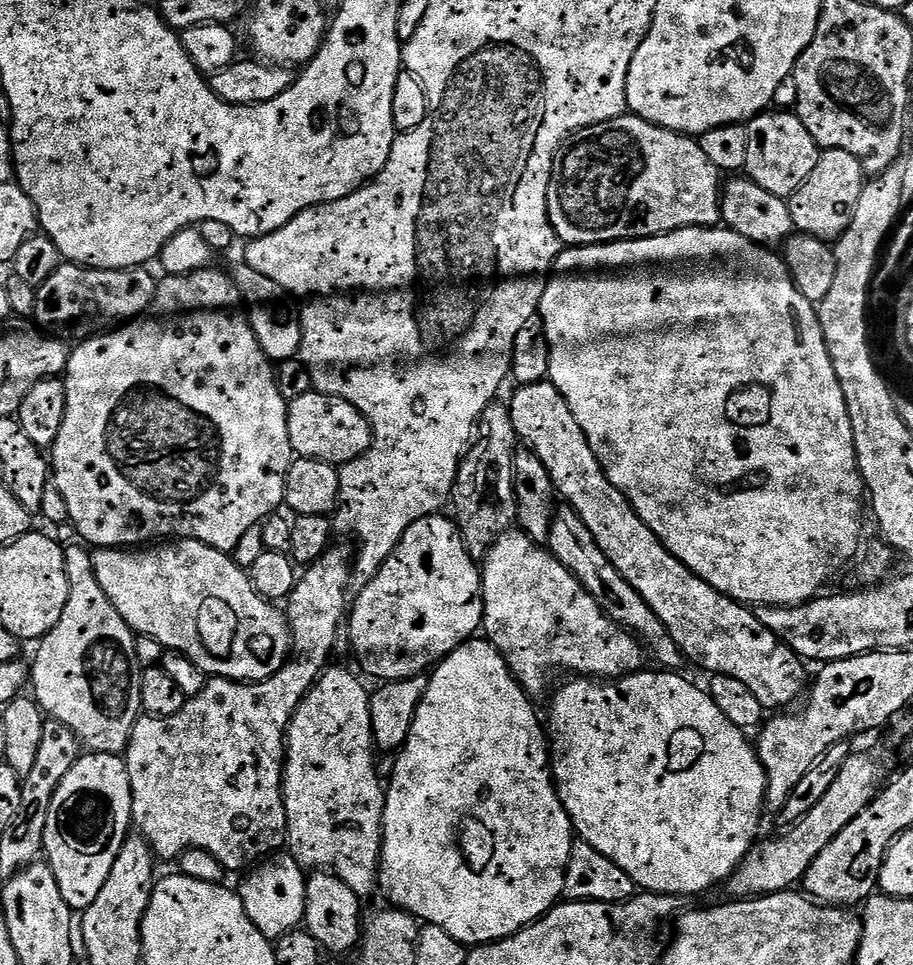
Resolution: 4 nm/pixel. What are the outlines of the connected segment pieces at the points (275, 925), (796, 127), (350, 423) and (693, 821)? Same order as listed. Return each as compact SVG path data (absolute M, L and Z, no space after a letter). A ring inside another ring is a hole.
M279 852L267 857L249 869L237 887L237 895L246 909L246 914L265 937L280 939L285 933L297 929L305 914L305 882L307 875L303 865L288 852Z
M765 110L759 116L747 121L748 137L746 138L746 162L743 171L747 179L753 180L762 190L770 190L770 194L792 196L806 178L810 178L810 170L818 162L821 149L816 139L802 126L802 122L788 110Z
M310 391L302 398L294 398L288 405L290 446L300 458L324 460L328 464L343 466L365 456L372 444L372 428L368 419L354 407L337 396Z
M641 670L630 676L622 676L611 682L597 682L592 678L572 678L556 692L552 700L552 709L546 712L546 732L550 737L550 763L552 778L556 781L556 793L560 796L566 814L572 820L575 835L585 840L594 850L606 854L644 892L655 892L662 896L696 896L715 884L723 885L736 871L737 866L746 858L753 844L757 843L760 832L760 811L766 808L768 776L760 761L757 749L747 740L745 729L734 726L722 710L712 701L703 687L691 684L679 671Z

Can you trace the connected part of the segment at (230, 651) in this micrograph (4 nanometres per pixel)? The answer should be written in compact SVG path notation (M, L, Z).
M201 540L160 542L139 550L98 548L92 552L94 570L106 598L122 614L132 631L154 638L166 650L183 652L209 677L251 682L270 678L286 663L292 648L288 618L273 601L261 596L252 585L251 575L236 565L227 552L219 552Z

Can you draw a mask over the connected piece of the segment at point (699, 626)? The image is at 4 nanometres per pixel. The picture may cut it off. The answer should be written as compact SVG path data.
M551 382L525 384L515 390L517 392L513 394L512 400L510 399L513 433L517 437L520 435L524 439L521 441L531 448L534 454L538 454L538 458L542 458L542 466L546 466L550 474L552 487L563 499L564 496L568 499L565 501L589 527L594 541L598 542L602 552L626 582L642 596L646 605L650 606L650 610L661 619L670 638L677 643L683 655L689 661L697 660L708 674L738 678L738 682L743 682L753 692L754 698L762 702L766 710L787 709L791 705L788 703L800 691L801 695L806 688L805 665L796 652L790 650L777 636L770 634L770 630L766 630L766 626L758 622L755 611L751 607L714 590L705 580L695 576L681 560L674 558L664 549L662 541L648 529L646 522L642 522L640 515L632 509L632 503L606 478L598 458L594 458L594 450L590 450L590 442L586 442L586 434L582 434L582 426L578 426L574 414L570 414L570 406L566 398L562 398L562 394Z

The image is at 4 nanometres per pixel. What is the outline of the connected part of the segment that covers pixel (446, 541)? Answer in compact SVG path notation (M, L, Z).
M444 515L423 516L411 524L390 558L386 558L383 566L363 585L364 589L357 596L355 593L351 601L346 636L348 632L352 648L356 651L356 660L360 663L359 671L365 677L377 676L377 681L387 682L427 673L449 652L481 631L484 622L481 569L469 554L455 519Z

